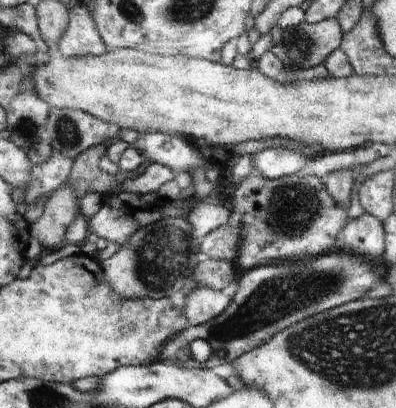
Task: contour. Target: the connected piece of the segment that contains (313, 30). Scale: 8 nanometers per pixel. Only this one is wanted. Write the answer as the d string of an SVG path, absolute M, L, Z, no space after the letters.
M336 17L316 24L300 23L282 31L282 41L269 50L292 73L324 64L342 45L343 32Z

